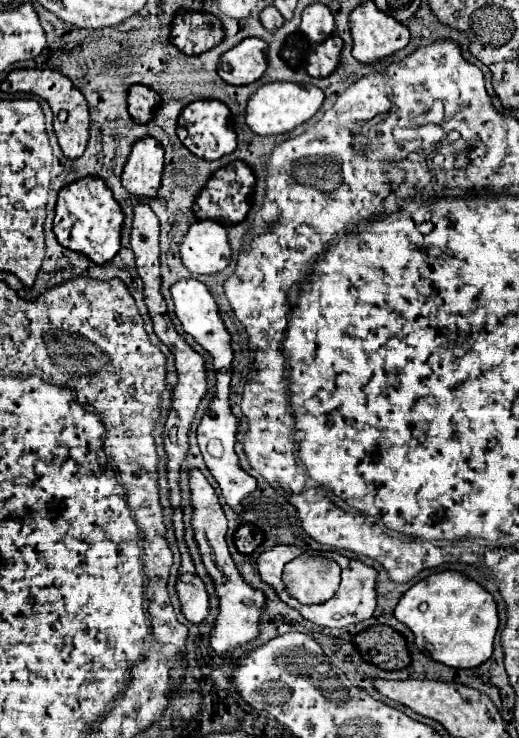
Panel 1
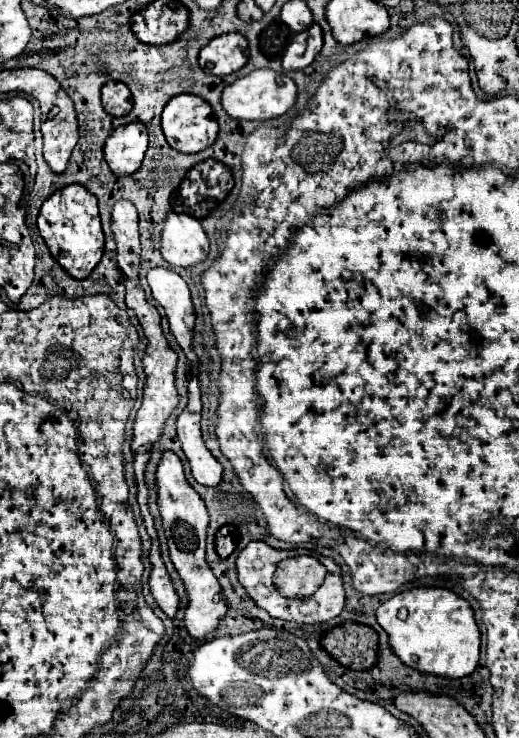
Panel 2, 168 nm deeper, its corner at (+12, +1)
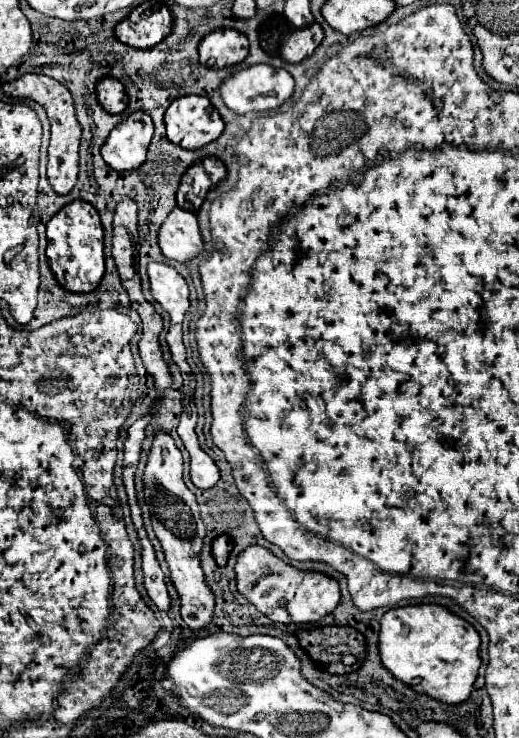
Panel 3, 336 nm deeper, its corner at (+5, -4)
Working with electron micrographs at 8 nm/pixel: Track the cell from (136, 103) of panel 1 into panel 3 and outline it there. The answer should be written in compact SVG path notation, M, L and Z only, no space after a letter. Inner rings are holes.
M105 77L105 79L101 79L101 83L97 83L97 99L103 105L103 109L111 115L123 113L127 107L127 101L129 101L123 83L117 79L111 79L111 77Z

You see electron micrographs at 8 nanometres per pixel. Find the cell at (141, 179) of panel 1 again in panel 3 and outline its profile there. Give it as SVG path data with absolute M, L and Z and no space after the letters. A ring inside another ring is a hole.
M143 111L121 121L101 147L101 155L115 171L133 171L145 163L153 137L151 117Z

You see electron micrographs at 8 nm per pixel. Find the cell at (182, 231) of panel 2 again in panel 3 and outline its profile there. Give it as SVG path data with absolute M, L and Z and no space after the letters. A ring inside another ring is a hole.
M175 207L161 225L159 247L171 261L187 263L195 259L203 251L203 235L199 231L195 213Z

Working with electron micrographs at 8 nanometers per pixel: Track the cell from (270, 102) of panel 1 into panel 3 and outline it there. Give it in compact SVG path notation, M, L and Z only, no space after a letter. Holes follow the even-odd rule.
M261 63L227 77L221 85L221 99L233 113L239 113L239 115L251 113L251 111L261 113L261 111L273 111L281 107L287 99L291 99L293 89L295 89L295 79L285 69L275 69L271 65Z

